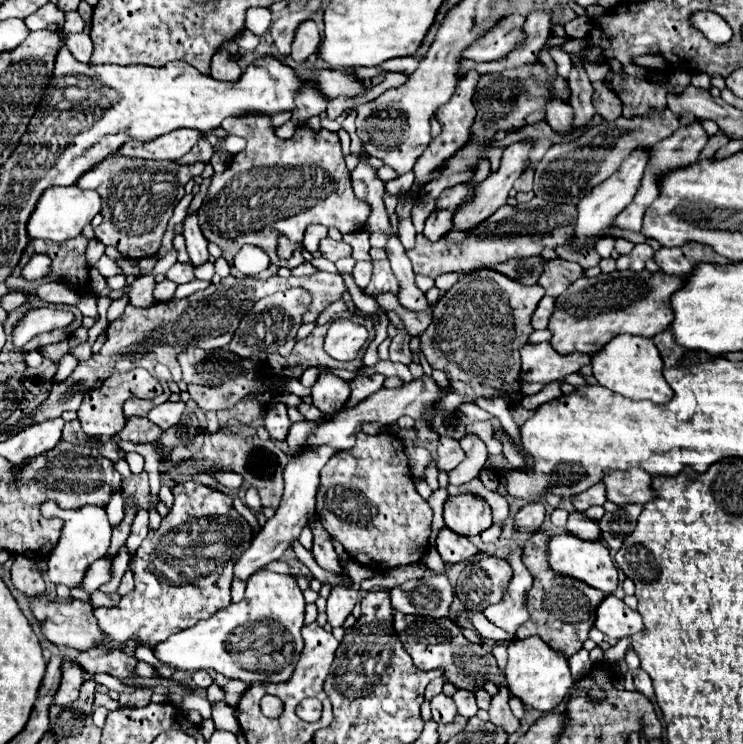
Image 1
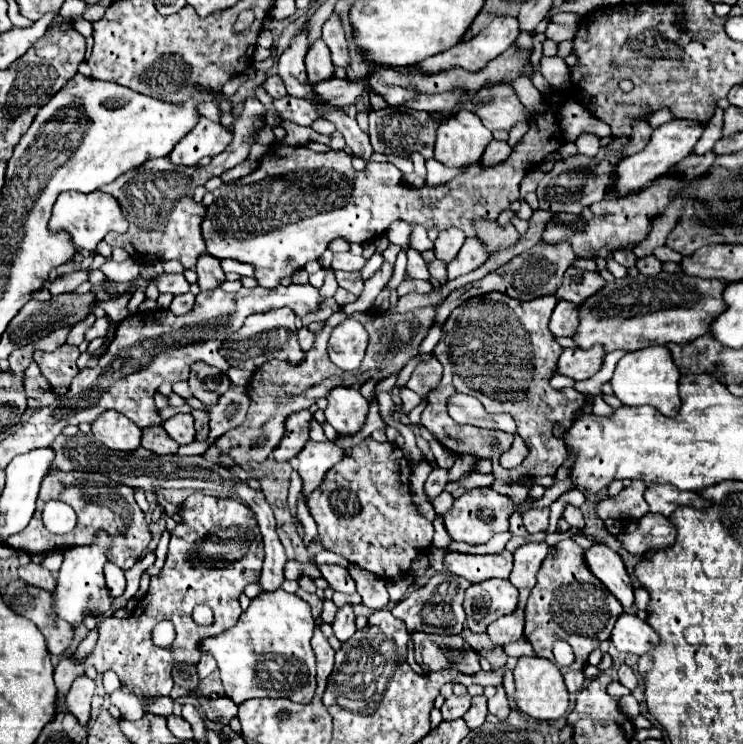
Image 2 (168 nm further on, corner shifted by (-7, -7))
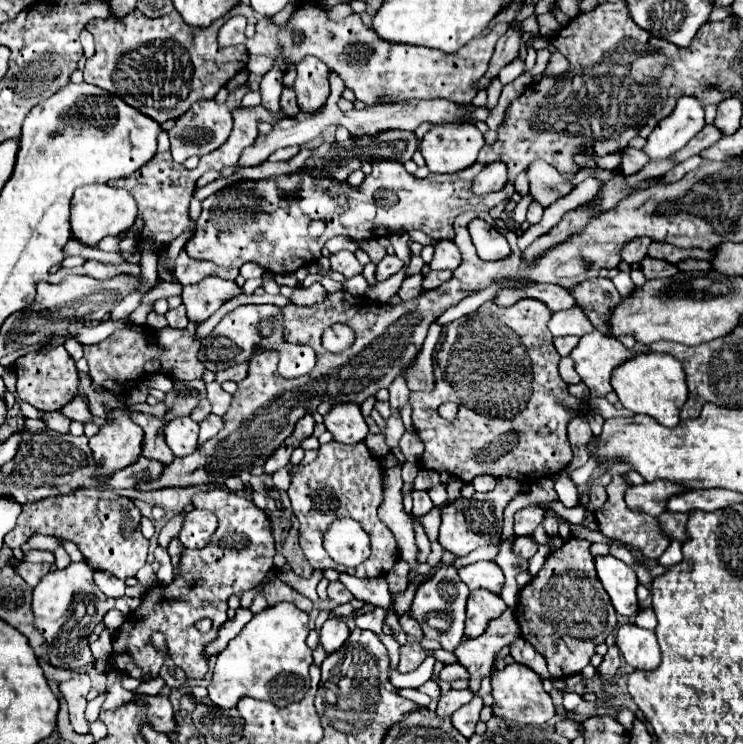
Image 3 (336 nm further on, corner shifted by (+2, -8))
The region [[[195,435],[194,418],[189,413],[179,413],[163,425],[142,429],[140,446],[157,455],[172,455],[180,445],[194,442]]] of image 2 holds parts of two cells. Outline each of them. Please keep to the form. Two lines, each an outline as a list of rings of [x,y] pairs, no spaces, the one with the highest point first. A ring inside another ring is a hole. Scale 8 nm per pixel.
[[[179,413],[169,417],[163,422],[162,427],[179,446],[194,442],[196,435],[194,418],[189,413]]]
[[[162,425],[142,429],[140,446],[161,456],[175,454],[180,447],[169,437]]]

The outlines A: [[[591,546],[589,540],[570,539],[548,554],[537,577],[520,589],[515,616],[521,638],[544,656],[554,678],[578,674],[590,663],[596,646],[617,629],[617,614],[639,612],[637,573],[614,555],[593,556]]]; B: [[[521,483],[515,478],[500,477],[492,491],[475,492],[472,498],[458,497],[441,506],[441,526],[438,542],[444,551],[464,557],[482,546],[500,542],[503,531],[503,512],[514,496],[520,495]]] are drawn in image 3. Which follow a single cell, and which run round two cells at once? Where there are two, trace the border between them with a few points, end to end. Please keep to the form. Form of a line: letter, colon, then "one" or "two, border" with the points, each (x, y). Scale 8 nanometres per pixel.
A: two, border (595, 557), (594, 566), (597, 578), (617, 613)
B: one

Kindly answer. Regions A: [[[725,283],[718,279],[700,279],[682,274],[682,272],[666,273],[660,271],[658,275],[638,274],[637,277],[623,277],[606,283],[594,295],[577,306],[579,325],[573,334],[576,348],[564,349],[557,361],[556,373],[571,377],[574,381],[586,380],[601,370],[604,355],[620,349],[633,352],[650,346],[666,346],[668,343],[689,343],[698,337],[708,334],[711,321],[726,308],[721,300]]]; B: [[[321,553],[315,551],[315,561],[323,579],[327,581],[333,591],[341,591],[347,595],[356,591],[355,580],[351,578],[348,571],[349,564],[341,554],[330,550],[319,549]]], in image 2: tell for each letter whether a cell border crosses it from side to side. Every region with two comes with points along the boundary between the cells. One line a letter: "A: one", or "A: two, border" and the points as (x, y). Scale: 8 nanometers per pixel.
A: two, border (576, 348), (587, 349), (598, 344), (605, 353)
B: two, border (318, 566), (321, 563), (337, 563), (347, 568)

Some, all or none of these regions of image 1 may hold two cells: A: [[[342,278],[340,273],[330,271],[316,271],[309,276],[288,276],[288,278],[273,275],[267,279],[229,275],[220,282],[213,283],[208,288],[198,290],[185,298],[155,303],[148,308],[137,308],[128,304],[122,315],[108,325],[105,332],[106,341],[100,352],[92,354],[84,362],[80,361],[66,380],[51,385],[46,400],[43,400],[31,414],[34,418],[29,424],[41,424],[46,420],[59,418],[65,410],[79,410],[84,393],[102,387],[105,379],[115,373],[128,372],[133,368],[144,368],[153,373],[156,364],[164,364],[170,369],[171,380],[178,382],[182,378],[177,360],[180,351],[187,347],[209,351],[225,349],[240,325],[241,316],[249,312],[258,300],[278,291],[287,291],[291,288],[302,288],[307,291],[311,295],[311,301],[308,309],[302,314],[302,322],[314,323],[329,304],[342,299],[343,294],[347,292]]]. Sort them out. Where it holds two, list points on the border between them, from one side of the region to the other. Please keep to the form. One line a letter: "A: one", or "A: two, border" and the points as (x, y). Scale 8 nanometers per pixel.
A: one

